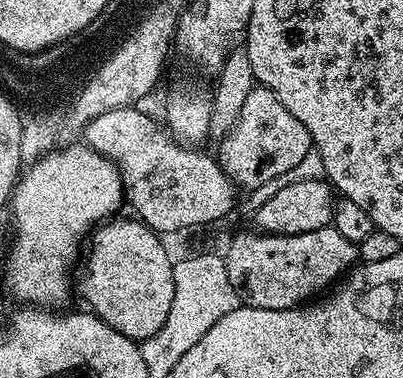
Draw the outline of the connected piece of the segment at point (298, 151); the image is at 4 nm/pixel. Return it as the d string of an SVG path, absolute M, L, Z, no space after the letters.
M256 86L245 98L236 124L227 136L218 141L217 159L225 175L235 186L243 190L255 189L262 183L275 179L297 166L313 145L309 130L281 106L279 99L268 88Z

